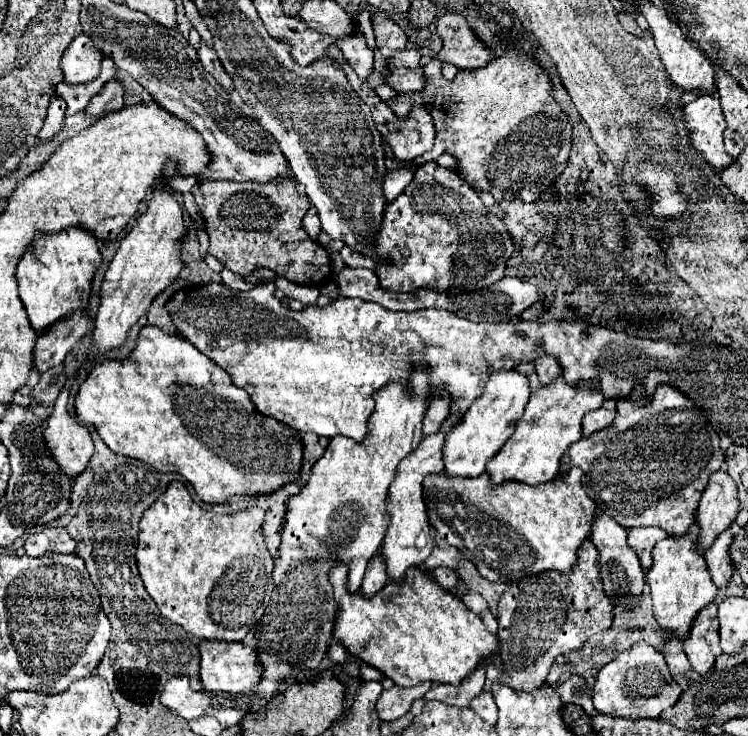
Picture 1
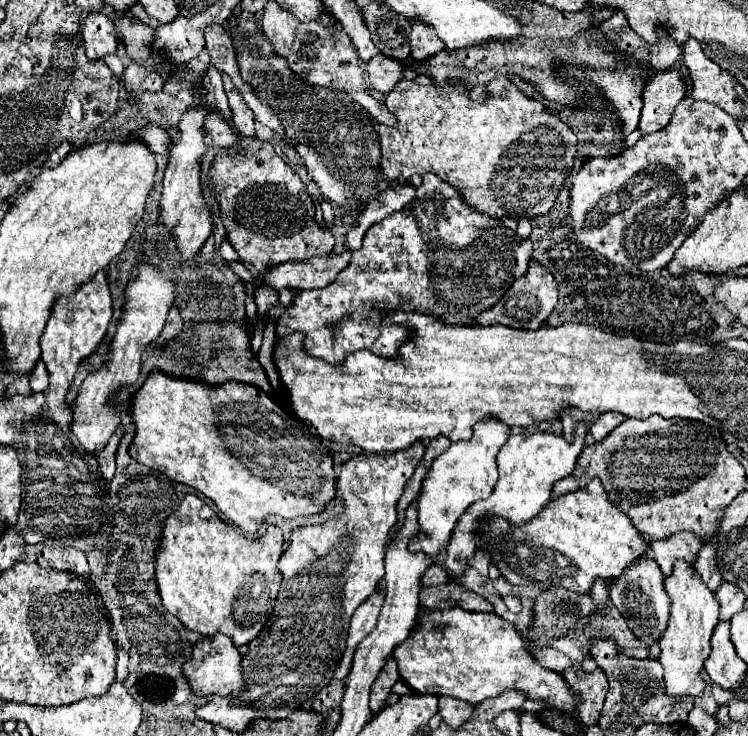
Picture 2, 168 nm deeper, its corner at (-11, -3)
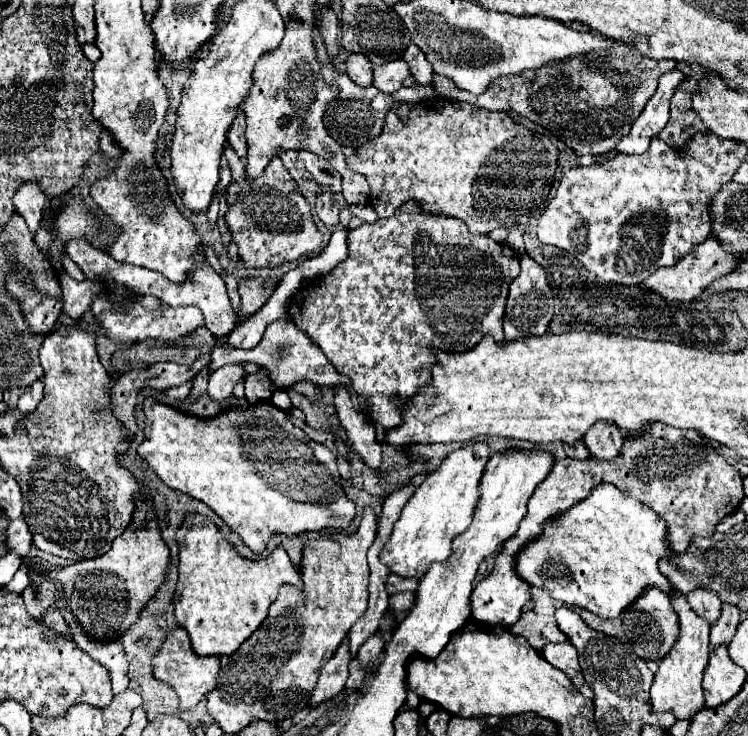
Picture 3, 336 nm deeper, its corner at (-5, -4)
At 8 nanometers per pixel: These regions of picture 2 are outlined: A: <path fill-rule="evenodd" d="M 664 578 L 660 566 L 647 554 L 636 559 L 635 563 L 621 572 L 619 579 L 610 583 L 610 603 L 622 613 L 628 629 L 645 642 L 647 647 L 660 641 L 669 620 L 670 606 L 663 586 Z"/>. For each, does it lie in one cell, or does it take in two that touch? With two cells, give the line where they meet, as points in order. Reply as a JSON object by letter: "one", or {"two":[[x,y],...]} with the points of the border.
{"A":"one"}

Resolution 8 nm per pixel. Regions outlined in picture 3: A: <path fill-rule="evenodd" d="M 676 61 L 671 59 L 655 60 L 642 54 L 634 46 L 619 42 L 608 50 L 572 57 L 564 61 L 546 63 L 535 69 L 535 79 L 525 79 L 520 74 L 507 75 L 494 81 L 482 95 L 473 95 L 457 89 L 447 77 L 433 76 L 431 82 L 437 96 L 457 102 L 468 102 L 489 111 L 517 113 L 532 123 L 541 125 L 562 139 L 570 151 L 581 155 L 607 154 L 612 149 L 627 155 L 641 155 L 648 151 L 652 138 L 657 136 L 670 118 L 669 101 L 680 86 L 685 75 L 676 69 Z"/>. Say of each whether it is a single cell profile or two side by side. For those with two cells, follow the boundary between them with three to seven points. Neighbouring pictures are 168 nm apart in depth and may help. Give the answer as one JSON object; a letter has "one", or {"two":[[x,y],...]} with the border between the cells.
{"A":{"two":[[675,68],[665,72],[656,81],[655,91],[615,148]]}}

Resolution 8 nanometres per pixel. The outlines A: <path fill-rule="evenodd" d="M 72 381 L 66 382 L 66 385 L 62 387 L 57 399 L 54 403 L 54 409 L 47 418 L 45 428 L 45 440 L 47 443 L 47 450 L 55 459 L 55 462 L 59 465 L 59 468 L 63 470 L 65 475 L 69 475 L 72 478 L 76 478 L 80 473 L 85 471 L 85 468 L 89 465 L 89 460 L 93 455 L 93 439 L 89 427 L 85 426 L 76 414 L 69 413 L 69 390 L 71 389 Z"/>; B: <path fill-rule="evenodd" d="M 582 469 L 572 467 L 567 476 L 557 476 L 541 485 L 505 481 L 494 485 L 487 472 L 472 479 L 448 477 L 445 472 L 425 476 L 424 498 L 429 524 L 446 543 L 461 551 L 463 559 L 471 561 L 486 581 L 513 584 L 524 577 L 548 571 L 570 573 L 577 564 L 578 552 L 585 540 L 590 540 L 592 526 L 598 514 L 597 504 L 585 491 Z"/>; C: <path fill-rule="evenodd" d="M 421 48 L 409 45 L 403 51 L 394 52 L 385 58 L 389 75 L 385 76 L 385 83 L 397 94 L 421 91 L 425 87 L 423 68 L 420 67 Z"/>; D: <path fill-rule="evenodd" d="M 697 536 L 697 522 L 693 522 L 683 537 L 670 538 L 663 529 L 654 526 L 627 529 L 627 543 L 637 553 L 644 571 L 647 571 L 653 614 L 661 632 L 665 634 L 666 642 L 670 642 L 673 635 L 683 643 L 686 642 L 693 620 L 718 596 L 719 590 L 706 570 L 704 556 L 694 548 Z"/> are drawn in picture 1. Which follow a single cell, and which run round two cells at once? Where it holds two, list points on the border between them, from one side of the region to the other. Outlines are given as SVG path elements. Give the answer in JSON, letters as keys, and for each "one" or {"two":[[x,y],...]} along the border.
{"A":"one","B":"one","C":"one","D":{"two":[[669,538],[660,540],[653,547],[651,552],[652,565],[645,570]]}}

